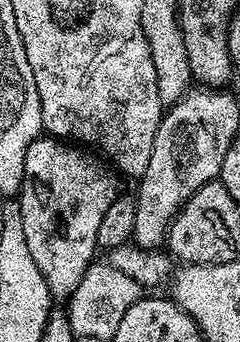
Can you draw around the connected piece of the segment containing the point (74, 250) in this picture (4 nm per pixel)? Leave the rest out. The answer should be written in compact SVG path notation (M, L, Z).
M58 138L34 140L25 154L23 185L17 197L21 206L21 223L25 225L25 242L29 246L29 254L33 254L33 262L37 262L37 270L41 270L41 278L45 278L45 286L49 286L49 294L55 302L63 302L71 297L86 271L93 265L101 218L121 194L121 188L115 181L116 173L102 159L99 161L94 158L99 159L90 151Z

